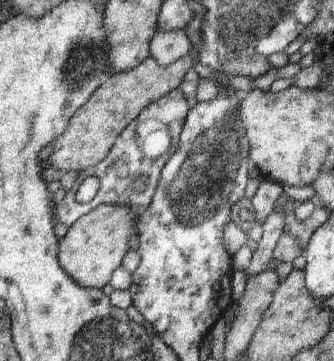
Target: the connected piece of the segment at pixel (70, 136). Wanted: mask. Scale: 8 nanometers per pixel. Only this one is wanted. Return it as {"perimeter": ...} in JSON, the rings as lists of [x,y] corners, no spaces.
{"perimeter":[[[190,53],[167,66],[159,66],[151,57],[147,57],[131,71],[110,75],[78,110],[66,133],[54,142],[53,152],[49,158],[52,167],[63,171],[64,174],[71,171],[79,173],[101,163],[109,155],[117,137],[139,119],[148,104],[178,88],[194,60]]]}

